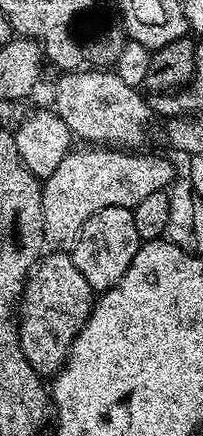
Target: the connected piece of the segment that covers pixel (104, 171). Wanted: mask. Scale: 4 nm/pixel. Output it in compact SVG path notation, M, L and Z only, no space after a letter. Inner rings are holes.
M84 147L80 154L70 151L66 159L58 165L58 171L48 177L43 184L44 191L44 214L46 215L46 227L49 234L61 237L62 240L71 242L77 236L79 230L83 229L88 218L102 211L107 205L122 205L132 193L145 197L157 191L164 191L173 184L172 165L164 157L134 157L130 151L117 151L108 147Z

